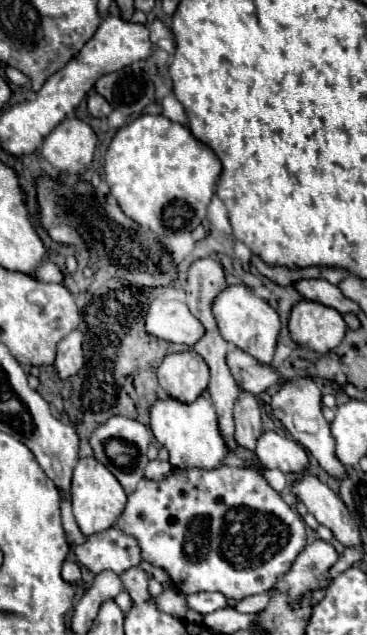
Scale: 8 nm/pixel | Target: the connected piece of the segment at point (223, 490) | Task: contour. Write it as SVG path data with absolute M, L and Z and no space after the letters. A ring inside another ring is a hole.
M220 467L214 471L204 471L204 469L174 469L166 479L162 481L152 481L152 479L142 479L136 487L136 491L132 495L128 495L128 503L126 503L126 511L122 513L122 517L118 519L118 527L122 531L126 531L126 535L134 537L140 545L140 553L142 559L146 559L152 565L162 567L170 579L172 579L172 587L190 595L190 593L198 593L198 591L220 591L224 593L228 599L244 599L250 595L258 595L264 593L266 589L270 589L286 571L290 571L294 559L302 553L302 547L306 547L308 539L306 539L306 523L302 521L300 513L292 511L284 499L280 497L278 491L274 491L268 481L264 479L264 475L258 475L258 471L254 471L252 467Z

